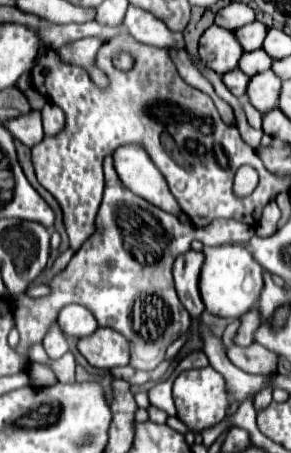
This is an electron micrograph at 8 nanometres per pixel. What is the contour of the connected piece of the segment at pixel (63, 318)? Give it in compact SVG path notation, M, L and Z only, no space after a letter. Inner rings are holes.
M80 305L64 307L58 315L58 325L62 327L66 335L72 335L72 337L90 335L98 327L94 315L86 307L80 307Z

